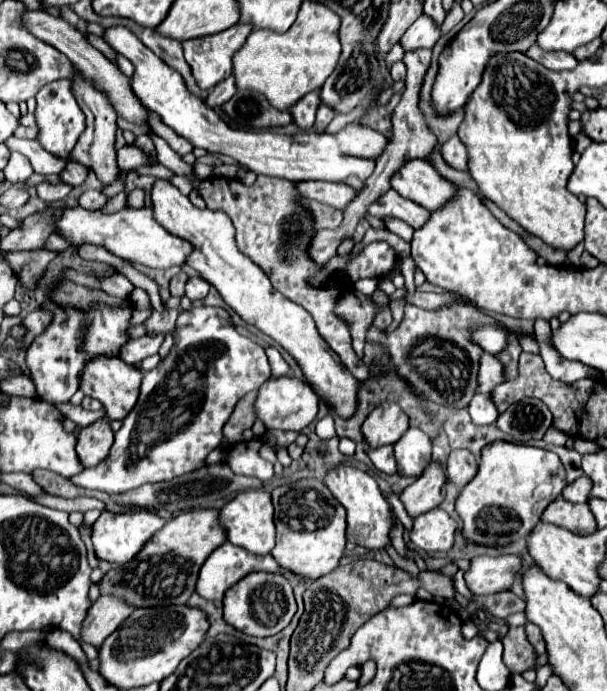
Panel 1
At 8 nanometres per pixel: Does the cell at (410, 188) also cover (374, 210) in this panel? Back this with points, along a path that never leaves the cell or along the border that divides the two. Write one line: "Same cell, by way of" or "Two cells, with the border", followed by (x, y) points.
Two cells, with the border (392, 189), (404, 196), (404, 198), (409, 198), (416, 202), (416, 204), (424, 206), (431, 213)

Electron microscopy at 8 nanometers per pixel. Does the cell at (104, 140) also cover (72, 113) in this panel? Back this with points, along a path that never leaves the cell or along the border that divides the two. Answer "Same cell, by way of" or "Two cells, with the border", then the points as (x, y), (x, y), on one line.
Two cells, with the border (69, 159), (69, 153), (87, 126), (86, 115), (77, 103), (76, 95), (73, 91), (72, 79)

